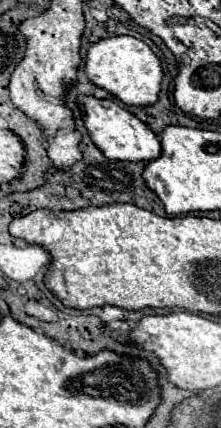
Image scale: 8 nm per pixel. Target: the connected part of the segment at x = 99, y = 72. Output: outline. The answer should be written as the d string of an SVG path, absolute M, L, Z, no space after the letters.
M112 35L90 45L86 53L86 75L88 79L106 89L110 95L118 97L126 105L152 105L158 101L158 91L162 83L160 59L152 49L130 35Z

